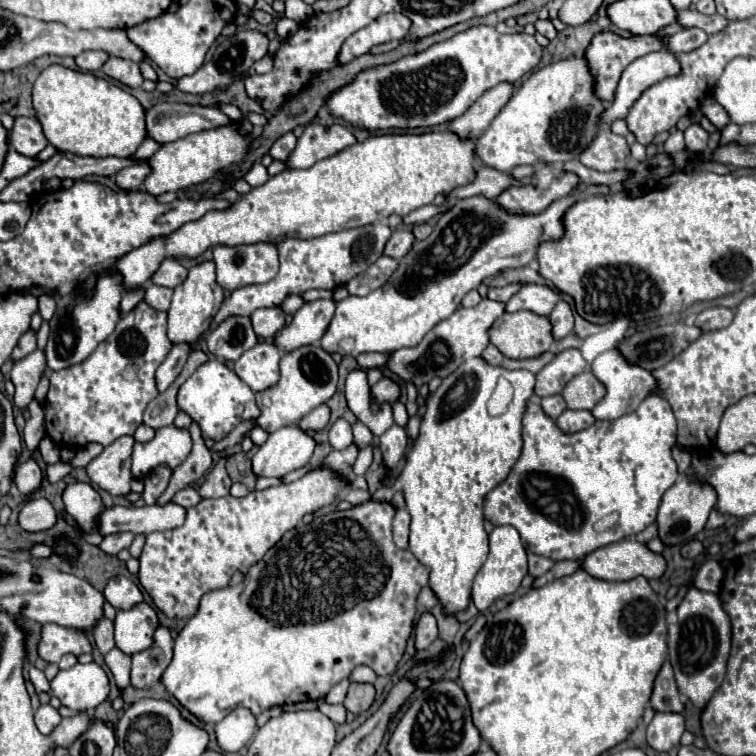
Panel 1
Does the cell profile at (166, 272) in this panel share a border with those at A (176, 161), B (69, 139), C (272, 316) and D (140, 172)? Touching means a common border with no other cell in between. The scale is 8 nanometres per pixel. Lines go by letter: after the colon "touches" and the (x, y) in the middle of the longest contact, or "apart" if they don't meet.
A: apart
B: apart
C: apart
D: apart

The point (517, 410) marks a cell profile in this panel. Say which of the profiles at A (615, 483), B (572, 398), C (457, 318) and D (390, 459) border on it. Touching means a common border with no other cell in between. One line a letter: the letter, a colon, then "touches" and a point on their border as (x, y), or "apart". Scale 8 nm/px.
A: touches (509, 469)
B: apart
C: touches (460, 364)
D: touches (403, 458)

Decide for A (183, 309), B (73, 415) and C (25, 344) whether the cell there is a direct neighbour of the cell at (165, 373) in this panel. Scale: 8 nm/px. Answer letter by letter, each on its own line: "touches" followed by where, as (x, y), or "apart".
A: touches (184, 343)
B: touches (157, 368)
C: apart

